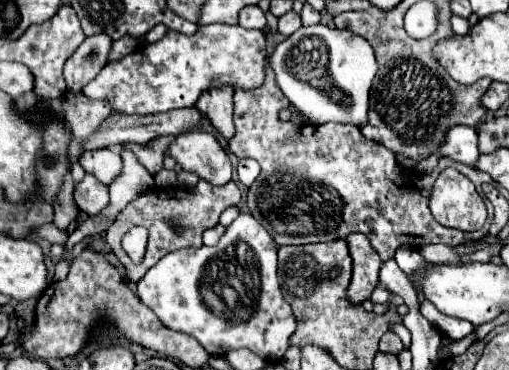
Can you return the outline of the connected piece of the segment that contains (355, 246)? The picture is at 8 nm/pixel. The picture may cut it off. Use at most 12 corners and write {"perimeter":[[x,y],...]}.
{"perimeter":[[365,235],[347,243],[353,257],[349,303],[361,305],[377,287],[381,263]]}

